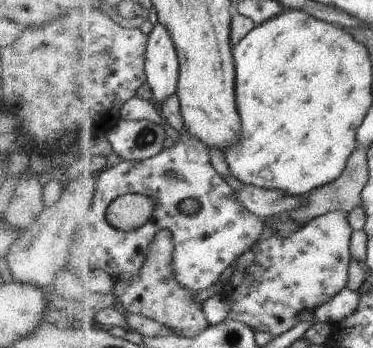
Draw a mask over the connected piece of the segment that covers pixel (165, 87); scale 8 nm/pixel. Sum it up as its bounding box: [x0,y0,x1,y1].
[148,20,180,107]

